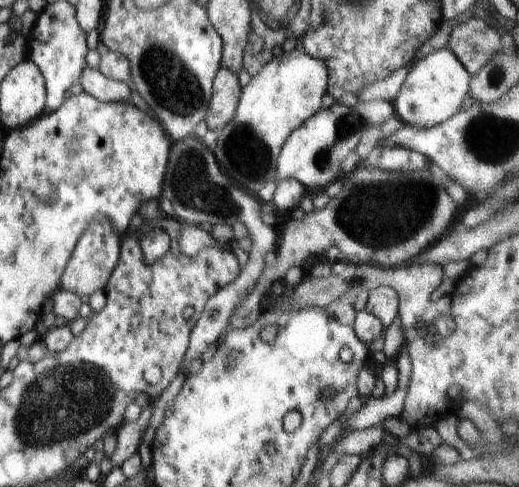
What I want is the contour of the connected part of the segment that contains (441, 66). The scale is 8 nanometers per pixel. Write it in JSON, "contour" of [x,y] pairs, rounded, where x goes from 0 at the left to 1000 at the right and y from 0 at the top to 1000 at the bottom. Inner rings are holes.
{"contour":[[[863,94],[844,101],[805,125],[786,152],[757,207],[761,234],[800,261],[830,261],[859,251],[890,224],[890,209],[906,185],[909,154],[894,140]]]}

